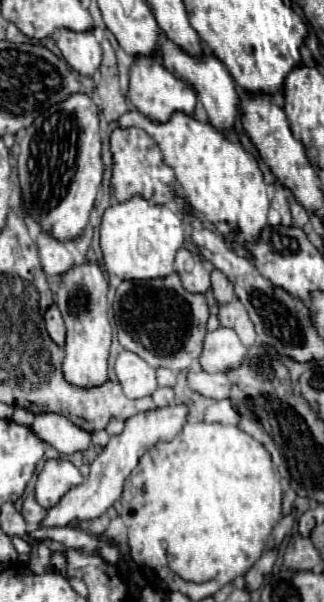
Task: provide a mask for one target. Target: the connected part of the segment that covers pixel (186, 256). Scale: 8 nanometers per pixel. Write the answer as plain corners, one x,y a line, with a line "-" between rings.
180,248
176,254
176,272
182,278
182,284
188,292
206,292
210,288
208,266
196,252

